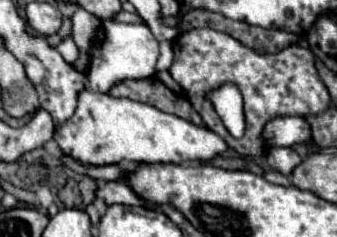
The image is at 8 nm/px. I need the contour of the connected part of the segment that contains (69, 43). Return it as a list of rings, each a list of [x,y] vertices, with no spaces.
[[[67,37],[67,39],[63,41],[63,59],[65,59],[67,63],[73,63],[73,61],[77,59],[77,55],[79,55],[79,51],[77,51],[73,39]]]

